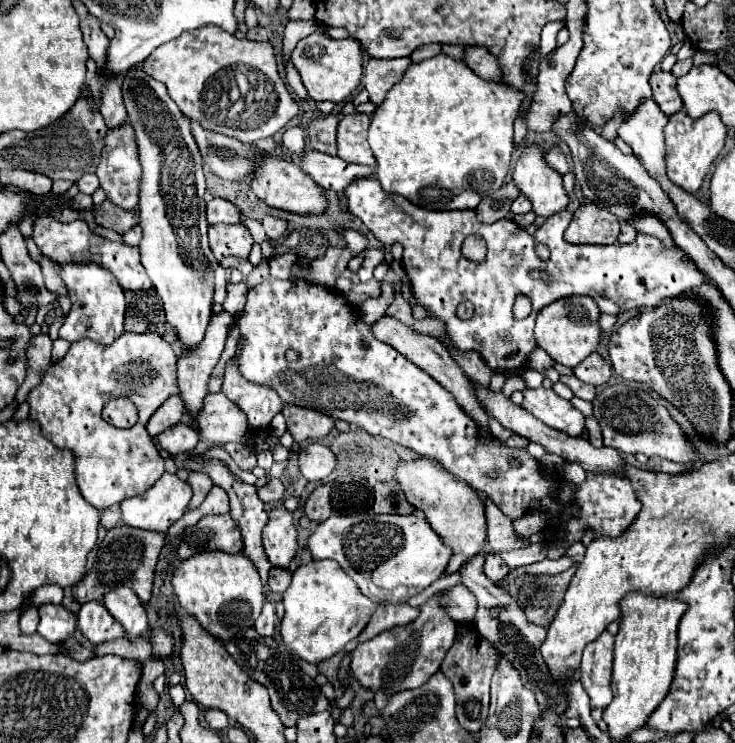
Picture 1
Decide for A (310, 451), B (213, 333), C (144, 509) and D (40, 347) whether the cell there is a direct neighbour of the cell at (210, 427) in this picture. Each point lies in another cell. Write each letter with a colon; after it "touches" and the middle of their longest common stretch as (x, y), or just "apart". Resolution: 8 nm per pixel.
A: apart
B: touches (201, 409)
C: apart
D: apart

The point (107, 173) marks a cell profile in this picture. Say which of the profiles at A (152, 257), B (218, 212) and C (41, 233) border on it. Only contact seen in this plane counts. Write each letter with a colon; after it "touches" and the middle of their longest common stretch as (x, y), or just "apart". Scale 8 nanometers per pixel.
A: touches (139, 160)
B: apart
C: apart

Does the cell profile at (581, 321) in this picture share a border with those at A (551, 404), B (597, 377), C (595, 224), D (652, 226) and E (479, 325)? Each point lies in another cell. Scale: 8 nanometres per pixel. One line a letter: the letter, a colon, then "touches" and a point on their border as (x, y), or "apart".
A: apart
B: touches (584, 359)
C: apart
D: apart
E: touches (558, 299)

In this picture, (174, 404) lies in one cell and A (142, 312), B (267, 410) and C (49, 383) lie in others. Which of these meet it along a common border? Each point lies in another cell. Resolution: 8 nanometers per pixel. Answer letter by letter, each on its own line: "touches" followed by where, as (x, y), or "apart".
A: apart
B: apart
C: touches (155, 411)

